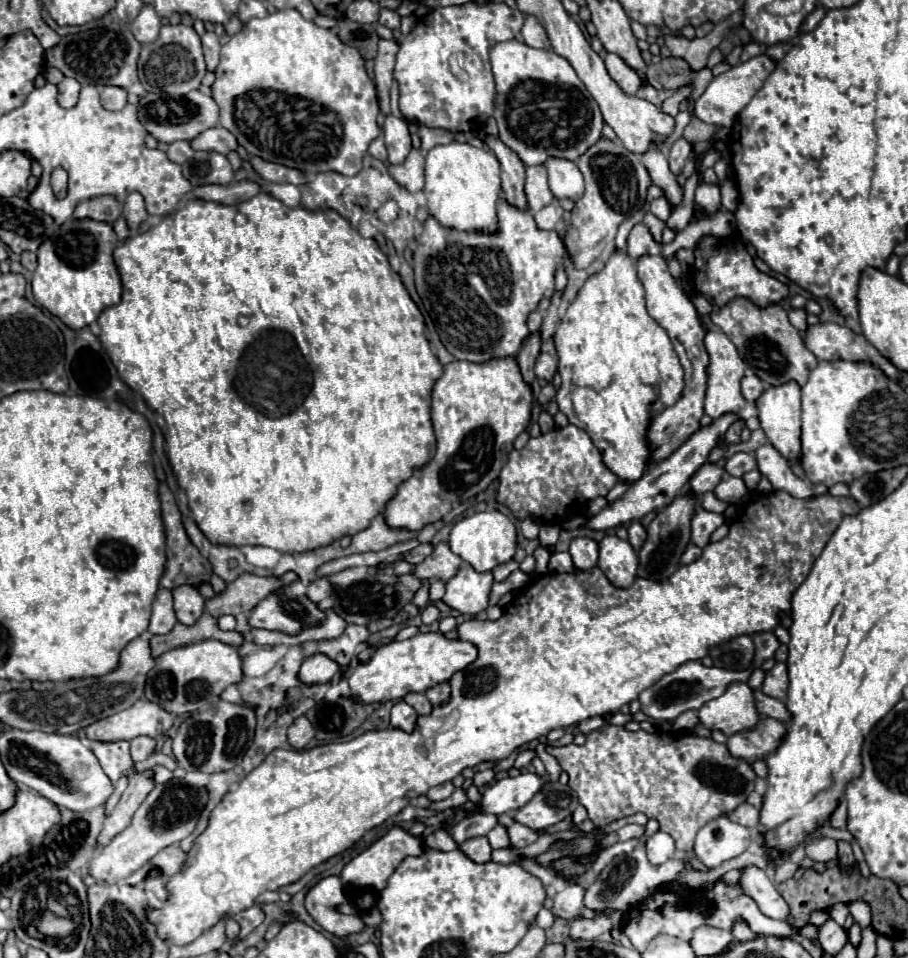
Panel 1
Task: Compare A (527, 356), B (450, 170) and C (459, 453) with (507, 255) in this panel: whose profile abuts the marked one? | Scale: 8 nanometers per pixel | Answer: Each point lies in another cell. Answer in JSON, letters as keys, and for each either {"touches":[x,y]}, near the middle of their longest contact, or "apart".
{"A":{"touches":[522,346]},"B":{"touches":[471,231]},"C":{"touches":[484,361]}}

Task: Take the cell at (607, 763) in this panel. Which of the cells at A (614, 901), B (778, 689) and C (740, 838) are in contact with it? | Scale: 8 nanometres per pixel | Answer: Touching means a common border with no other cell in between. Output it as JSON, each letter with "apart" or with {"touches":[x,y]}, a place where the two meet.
{"A":{"touches":[679,859]},"B":"apart","C":{"touches":[702,827]}}

